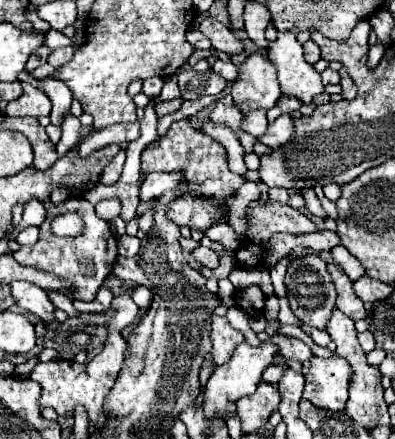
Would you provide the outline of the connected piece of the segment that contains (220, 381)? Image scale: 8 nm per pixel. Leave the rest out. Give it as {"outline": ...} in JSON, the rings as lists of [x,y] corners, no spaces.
{"outline":[[[272,340],[260,342],[260,346],[250,346],[248,342],[238,344],[236,350],[232,352],[230,360],[226,364],[222,364],[222,366],[216,366],[216,370],[212,372],[212,376],[210,376],[208,384],[206,384],[204,414],[208,418],[214,416],[214,414],[224,418],[224,412],[236,412],[236,400],[256,392],[256,386],[262,380],[262,372],[272,364],[276,354],[278,354],[278,344],[274,344]]]}

